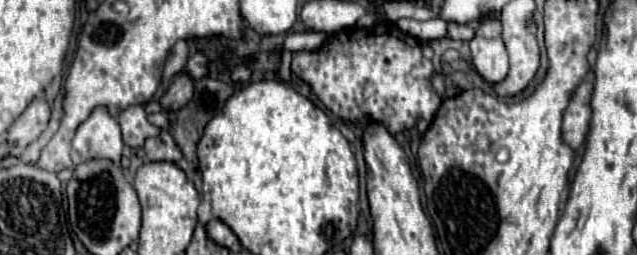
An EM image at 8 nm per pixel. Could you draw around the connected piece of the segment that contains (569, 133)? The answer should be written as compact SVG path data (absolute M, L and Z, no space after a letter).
M584 81L576 93L574 99L570 101L566 113L564 113L564 123L562 123L562 131L564 131L564 141L572 147L572 149L580 149L586 141L588 135L588 123L592 117L592 107L590 107L590 97L592 97L592 81Z

